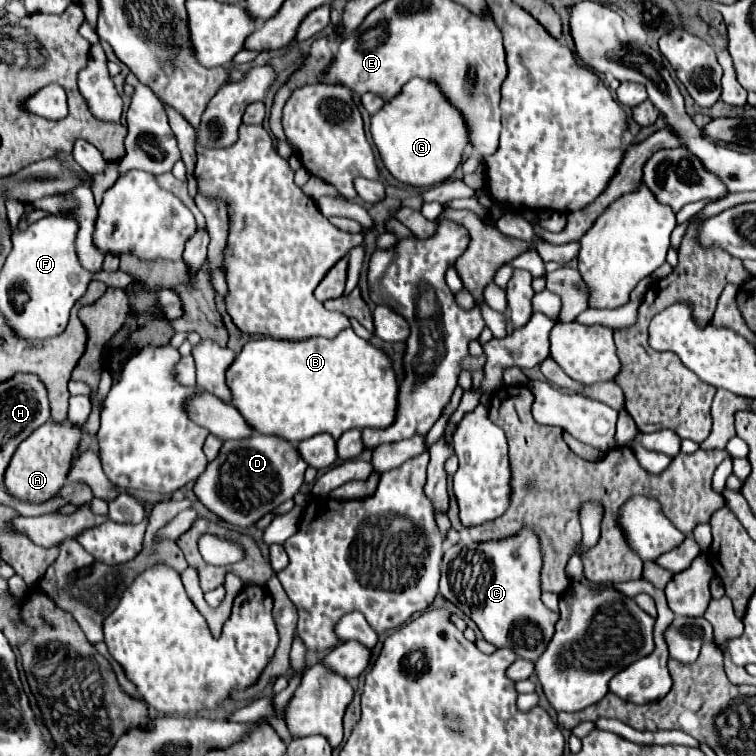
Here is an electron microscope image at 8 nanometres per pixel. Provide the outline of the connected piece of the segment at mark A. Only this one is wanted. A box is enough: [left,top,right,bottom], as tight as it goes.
[3,421,81,505]

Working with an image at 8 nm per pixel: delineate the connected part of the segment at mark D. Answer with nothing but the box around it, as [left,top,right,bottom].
[193,433,307,529]

